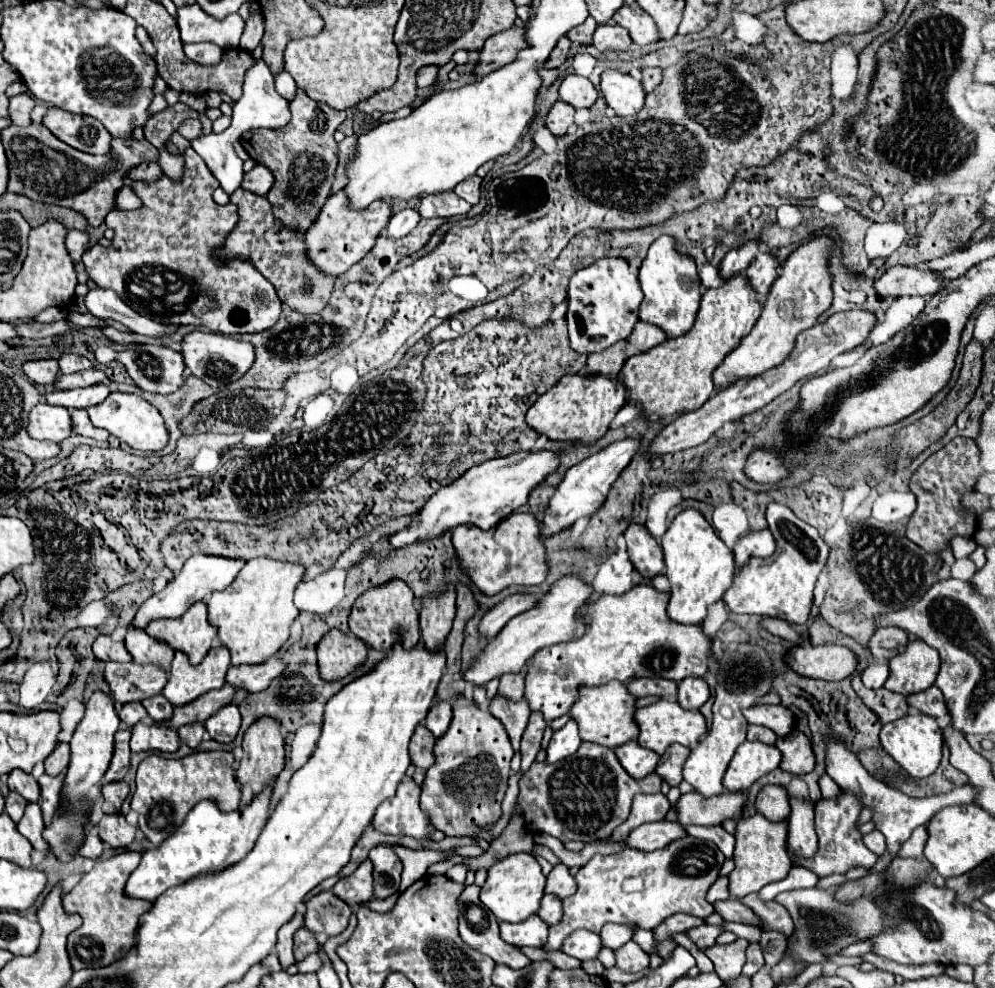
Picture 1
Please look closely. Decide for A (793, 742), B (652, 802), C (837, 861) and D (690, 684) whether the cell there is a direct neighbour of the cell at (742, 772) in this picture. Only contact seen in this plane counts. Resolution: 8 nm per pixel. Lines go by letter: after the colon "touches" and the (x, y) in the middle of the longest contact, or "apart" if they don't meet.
A: touches (781, 754)
B: apart
C: apart
D: apart

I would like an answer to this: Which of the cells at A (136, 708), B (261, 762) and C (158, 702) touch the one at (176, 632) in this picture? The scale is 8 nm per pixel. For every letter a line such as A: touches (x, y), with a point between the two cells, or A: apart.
A: apart
B: apart
C: apart

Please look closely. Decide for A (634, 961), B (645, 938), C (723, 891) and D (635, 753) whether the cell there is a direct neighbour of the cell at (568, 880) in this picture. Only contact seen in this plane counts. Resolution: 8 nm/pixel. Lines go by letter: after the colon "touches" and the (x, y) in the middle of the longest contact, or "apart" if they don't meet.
A: apart
B: apart
C: apart
D: apart

